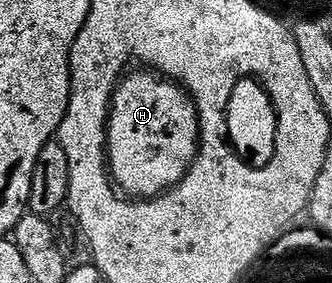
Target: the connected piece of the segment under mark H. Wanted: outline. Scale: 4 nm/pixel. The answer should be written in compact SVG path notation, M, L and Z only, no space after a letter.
M149 66L141 72L145 73L126 76L112 98L106 128L107 165L116 184L133 177L133 201L162 201L189 170L199 139L197 119L202 110L191 103L191 93L186 93L189 85L179 88Z

